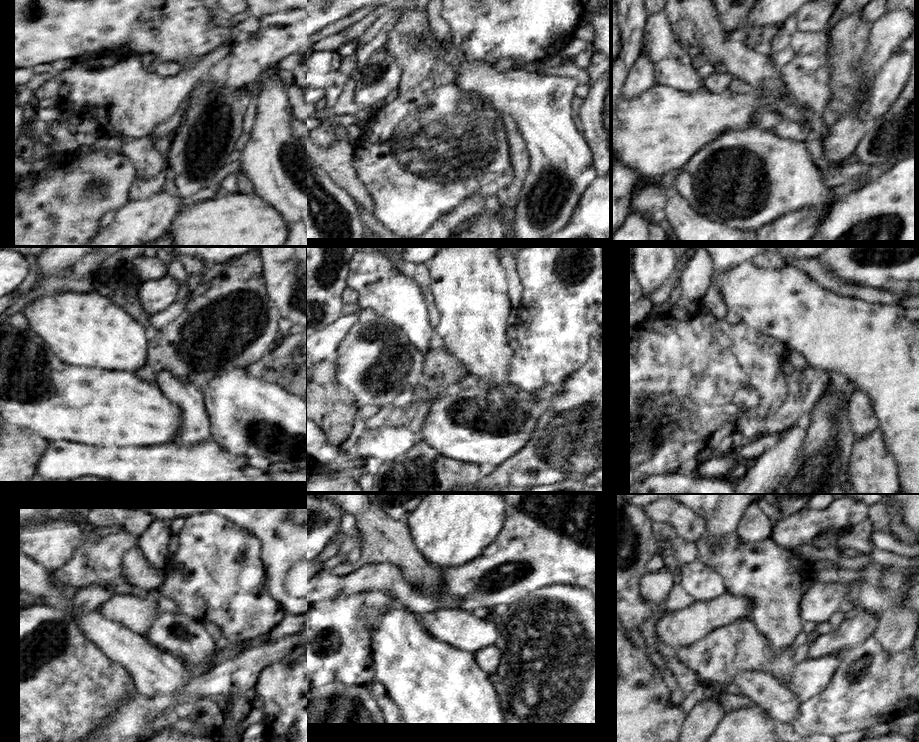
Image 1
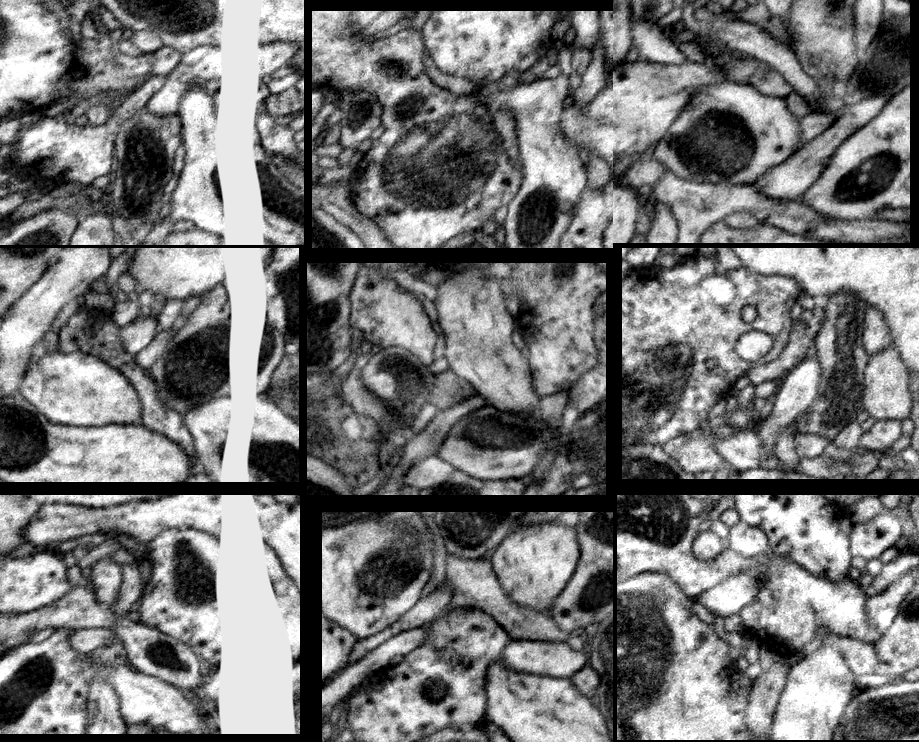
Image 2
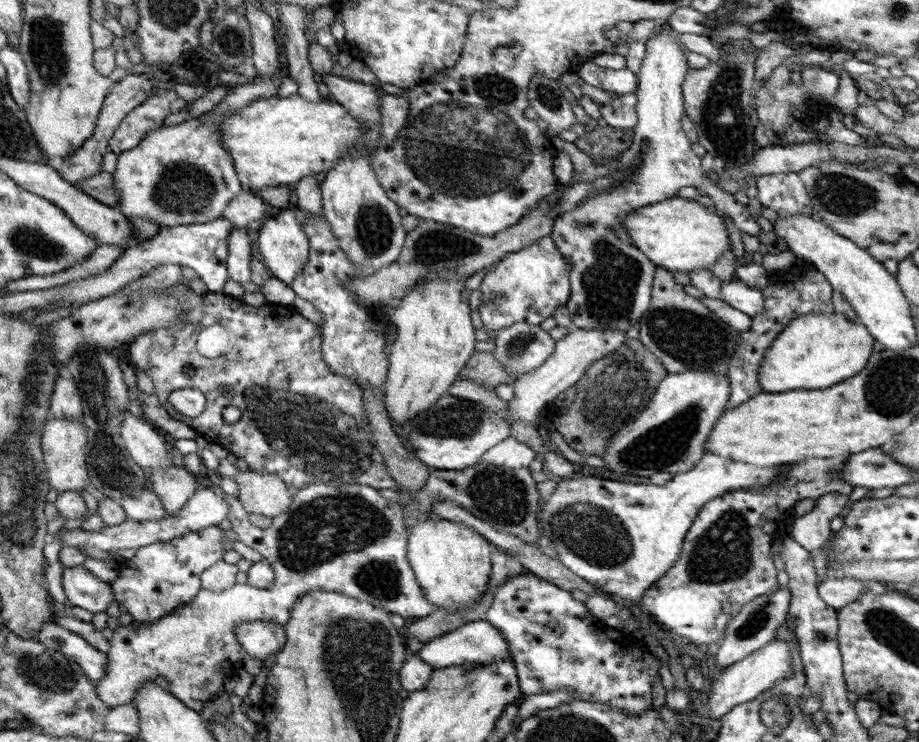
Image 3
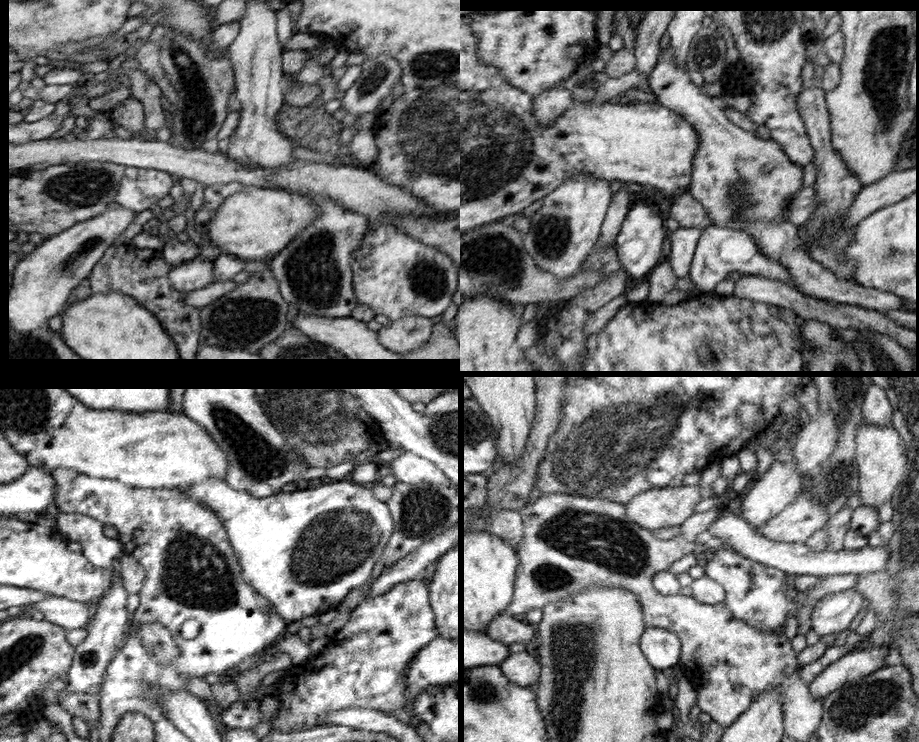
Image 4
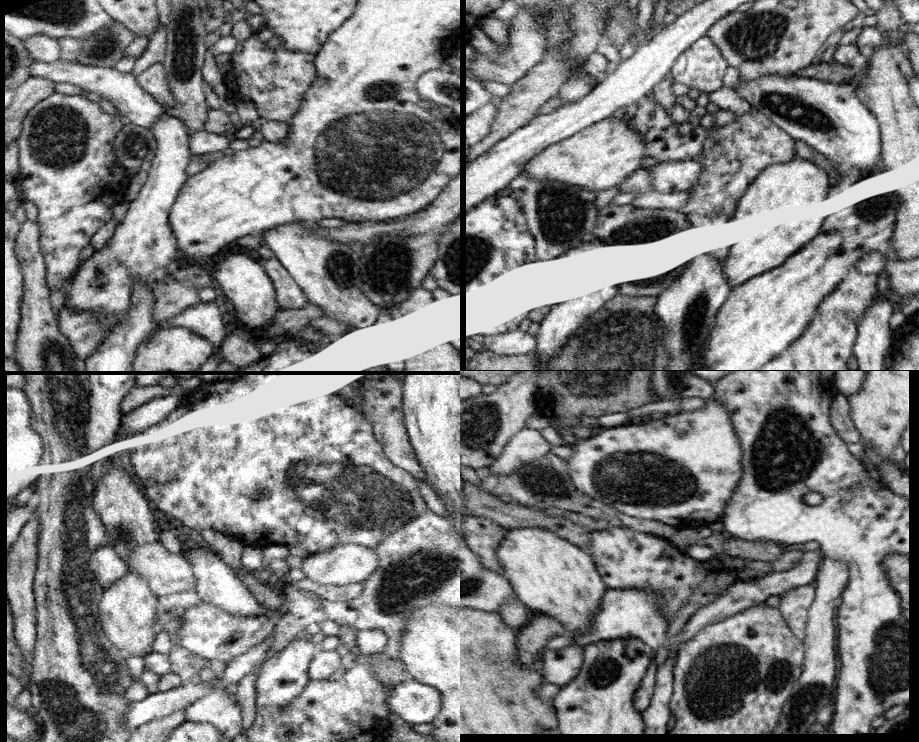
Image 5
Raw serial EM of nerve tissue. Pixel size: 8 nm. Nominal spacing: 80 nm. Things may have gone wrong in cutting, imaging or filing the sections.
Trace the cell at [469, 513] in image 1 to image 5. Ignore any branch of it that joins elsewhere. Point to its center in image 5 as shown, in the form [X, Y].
[554, 577]

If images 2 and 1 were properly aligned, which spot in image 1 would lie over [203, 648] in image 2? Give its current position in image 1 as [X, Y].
[222, 634]

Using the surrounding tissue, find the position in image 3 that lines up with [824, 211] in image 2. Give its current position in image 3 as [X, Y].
[87, 271]

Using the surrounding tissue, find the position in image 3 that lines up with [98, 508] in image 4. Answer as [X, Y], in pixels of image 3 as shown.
[817, 483]

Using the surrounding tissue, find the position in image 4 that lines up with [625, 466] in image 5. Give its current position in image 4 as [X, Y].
[347, 522]

